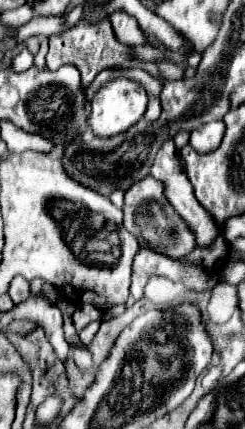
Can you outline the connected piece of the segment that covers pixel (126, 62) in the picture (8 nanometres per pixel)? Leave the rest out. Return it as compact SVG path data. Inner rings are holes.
M106 17L101 23L87 23L79 21L71 31L63 33L61 37L49 37L47 39L47 57L45 57L45 67L47 69L59 69L63 65L75 65L81 71L81 81L83 85L91 85L93 79L97 77L99 71L103 69L125 69L131 67L133 63L139 63L129 55L129 45L123 45L117 41L113 29L111 29L110 17Z

